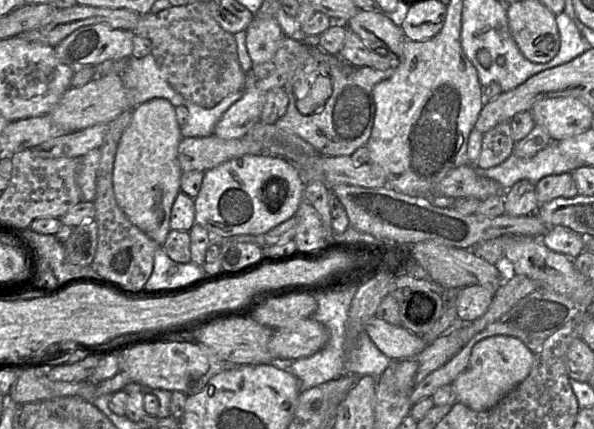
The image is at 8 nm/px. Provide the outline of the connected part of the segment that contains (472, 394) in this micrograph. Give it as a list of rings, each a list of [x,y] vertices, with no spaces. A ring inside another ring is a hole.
[[[495,335],[480,341],[472,349],[467,368],[452,382],[457,401],[477,412],[493,408],[527,378],[533,362],[534,354],[518,338]]]

